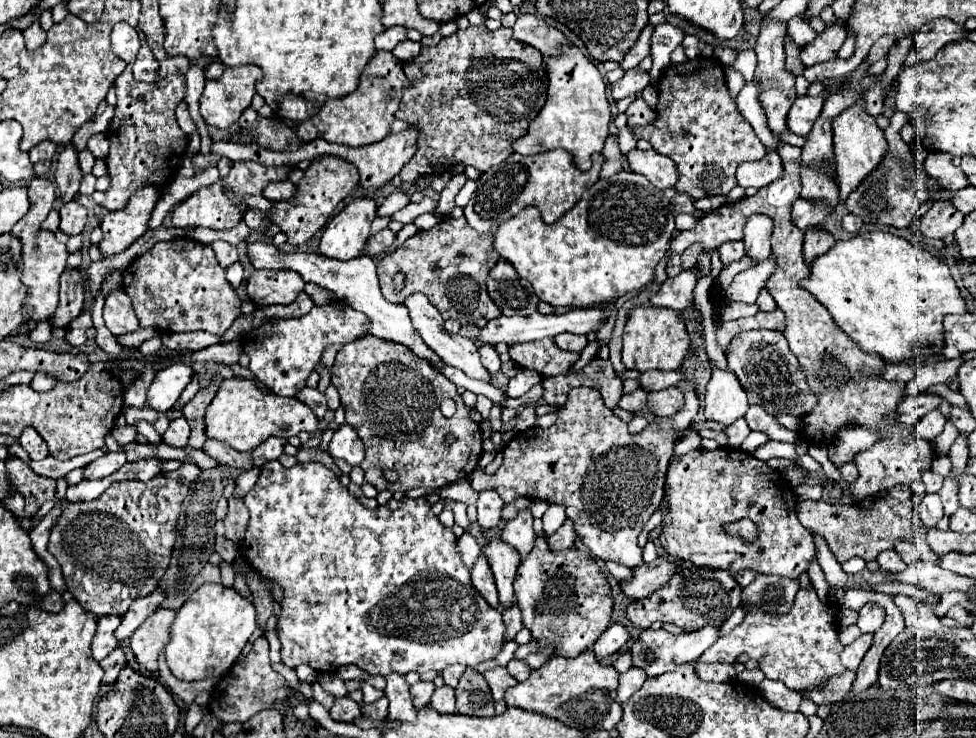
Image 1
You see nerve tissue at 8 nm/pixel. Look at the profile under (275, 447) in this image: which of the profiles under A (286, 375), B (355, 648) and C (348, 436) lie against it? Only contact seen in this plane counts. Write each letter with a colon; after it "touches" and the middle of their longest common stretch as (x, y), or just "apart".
A: apart
B: touches (269, 461)
C: apart

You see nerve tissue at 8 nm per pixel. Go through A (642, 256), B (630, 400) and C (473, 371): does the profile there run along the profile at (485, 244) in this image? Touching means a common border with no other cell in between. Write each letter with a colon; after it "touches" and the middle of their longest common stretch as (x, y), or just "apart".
A: touches (495, 247)
B: apart
C: touches (428, 299)

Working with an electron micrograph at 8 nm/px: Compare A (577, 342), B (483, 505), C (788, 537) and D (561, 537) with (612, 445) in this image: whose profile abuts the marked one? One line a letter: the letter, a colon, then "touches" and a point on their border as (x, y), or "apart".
A: apart
B: touches (497, 494)
C: touches (665, 477)
D: touches (573, 527)

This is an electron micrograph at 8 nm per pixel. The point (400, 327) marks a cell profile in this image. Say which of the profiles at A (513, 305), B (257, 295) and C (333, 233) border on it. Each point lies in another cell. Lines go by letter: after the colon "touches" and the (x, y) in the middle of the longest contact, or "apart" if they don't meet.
A: apart
B: touches (284, 269)
C: touches (339, 261)

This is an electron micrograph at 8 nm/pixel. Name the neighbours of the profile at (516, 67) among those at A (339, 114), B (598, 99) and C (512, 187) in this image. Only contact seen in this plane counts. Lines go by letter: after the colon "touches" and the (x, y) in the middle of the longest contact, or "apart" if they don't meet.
A: touches (404, 90)
B: touches (533, 119)
C: touches (499, 163)

